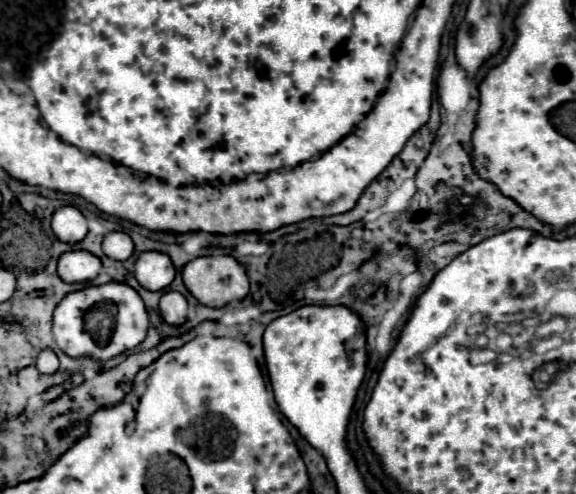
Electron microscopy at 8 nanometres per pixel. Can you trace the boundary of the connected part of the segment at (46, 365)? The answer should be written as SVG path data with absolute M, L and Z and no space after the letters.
M44 348L44 350L38 354L36 366L38 366L40 372L44 372L44 374L52 374L52 372L58 370L58 356L54 354L54 350Z

